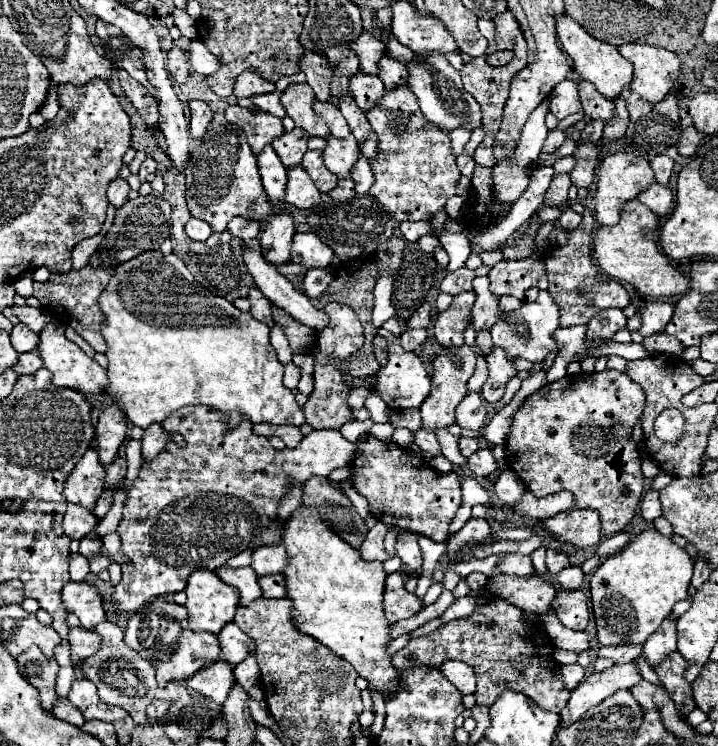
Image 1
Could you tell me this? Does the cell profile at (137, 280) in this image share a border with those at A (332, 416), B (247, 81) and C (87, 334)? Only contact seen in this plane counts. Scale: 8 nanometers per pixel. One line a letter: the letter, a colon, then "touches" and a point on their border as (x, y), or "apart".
A: touches (303, 414)
B: apart
C: touches (102, 310)

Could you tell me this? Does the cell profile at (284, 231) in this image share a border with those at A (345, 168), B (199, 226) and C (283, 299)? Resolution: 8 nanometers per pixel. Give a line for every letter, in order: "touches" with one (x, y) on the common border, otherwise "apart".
A: apart
B: apart
C: touches (264, 254)

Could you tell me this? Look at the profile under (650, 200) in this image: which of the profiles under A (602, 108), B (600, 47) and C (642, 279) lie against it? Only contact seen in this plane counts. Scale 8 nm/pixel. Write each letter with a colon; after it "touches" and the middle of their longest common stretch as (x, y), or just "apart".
A: apart
B: apart
C: touches (648, 207)

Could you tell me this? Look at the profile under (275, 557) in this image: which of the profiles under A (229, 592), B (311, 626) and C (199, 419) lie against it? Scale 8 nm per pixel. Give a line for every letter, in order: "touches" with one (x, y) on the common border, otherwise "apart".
A: apart
B: touches (287, 556)
C: touches (266, 545)

